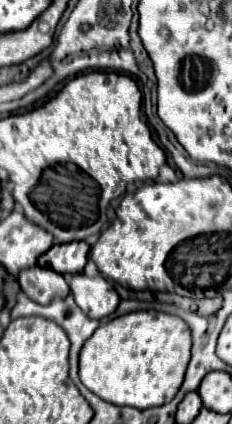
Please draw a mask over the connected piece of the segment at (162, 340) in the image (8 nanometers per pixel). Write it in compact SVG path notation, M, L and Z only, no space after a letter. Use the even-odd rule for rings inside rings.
M138 310L124 316L110 320L108 324L100 326L90 340L86 340L80 352L80 380L82 384L98 394L100 398L118 404L118 406L132 406L132 408L154 408L170 402L184 382L184 370L190 362L190 348L192 336L188 334L190 326L172 314L156 312L156 310Z

